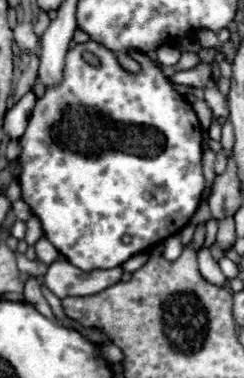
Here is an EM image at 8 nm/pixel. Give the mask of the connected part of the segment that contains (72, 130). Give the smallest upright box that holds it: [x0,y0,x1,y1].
[18,41,204,271]

